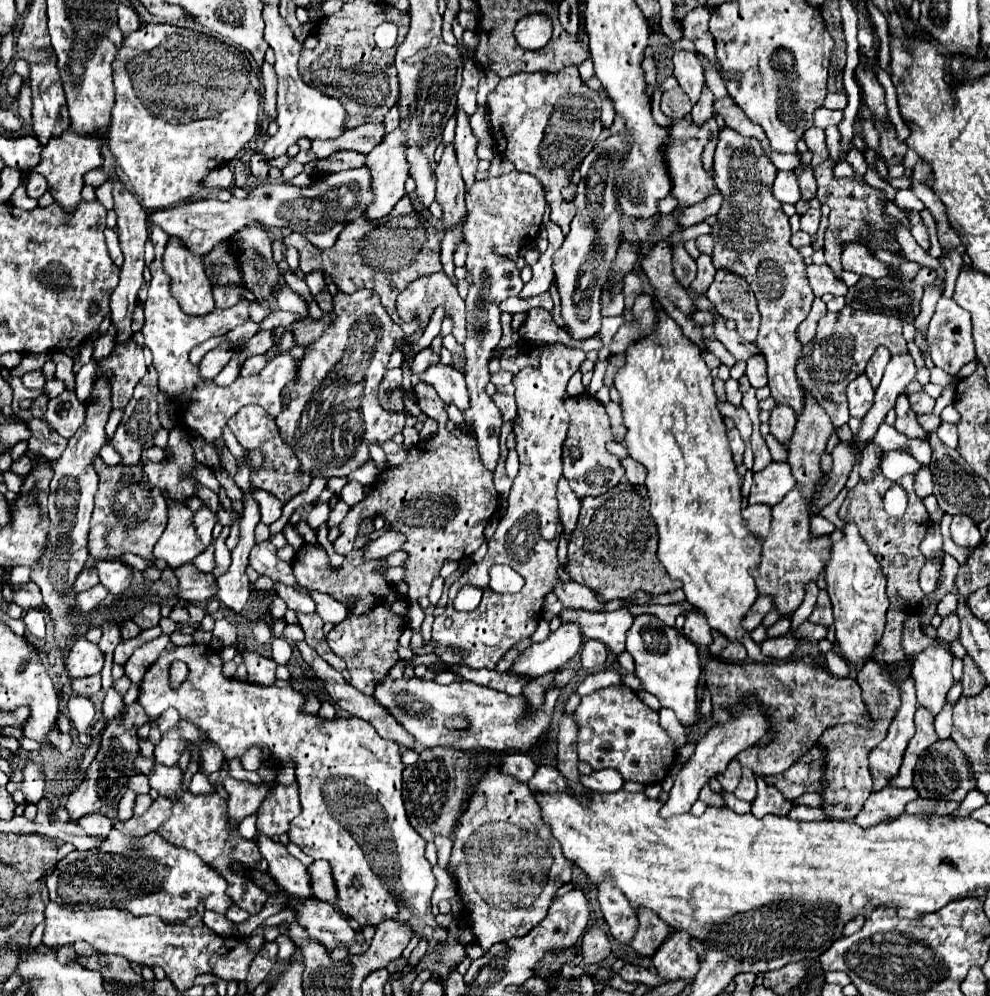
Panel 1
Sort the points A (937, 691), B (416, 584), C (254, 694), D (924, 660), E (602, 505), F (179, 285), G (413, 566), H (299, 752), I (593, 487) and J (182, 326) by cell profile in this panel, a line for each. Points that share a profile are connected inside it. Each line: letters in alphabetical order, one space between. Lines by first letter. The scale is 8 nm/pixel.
A D
B G
C H
E
F
I
J

